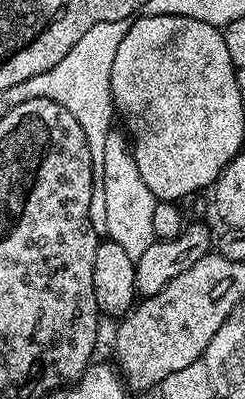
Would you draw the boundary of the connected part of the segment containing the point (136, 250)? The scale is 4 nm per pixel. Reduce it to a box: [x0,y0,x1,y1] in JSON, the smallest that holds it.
[102,127,157,261]

